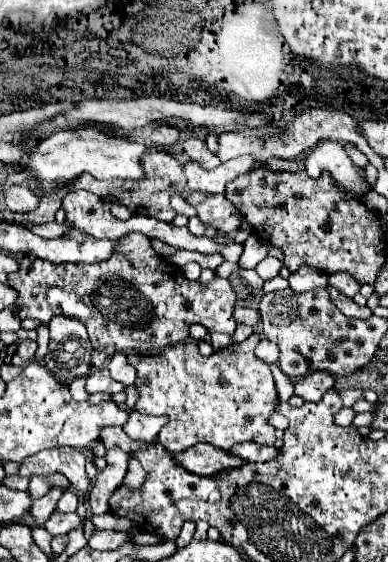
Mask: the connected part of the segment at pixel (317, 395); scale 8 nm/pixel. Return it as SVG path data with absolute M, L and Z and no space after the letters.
M311 373L309 377L301 377L301 381L293 381L293 393L305 401L319 401L333 383L329 373Z

